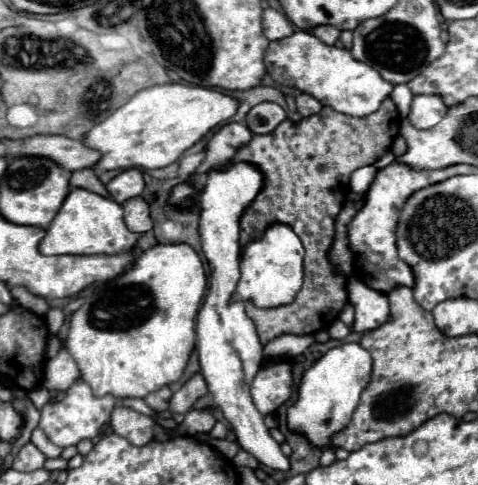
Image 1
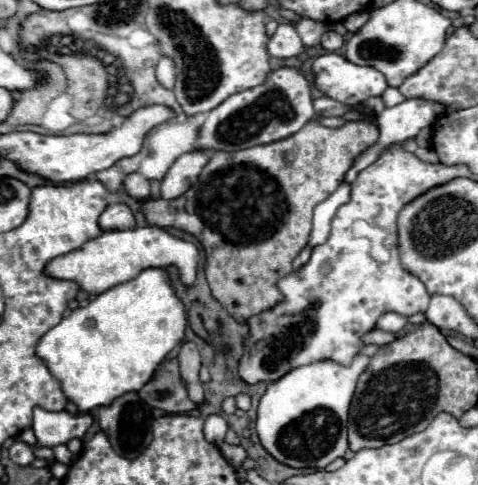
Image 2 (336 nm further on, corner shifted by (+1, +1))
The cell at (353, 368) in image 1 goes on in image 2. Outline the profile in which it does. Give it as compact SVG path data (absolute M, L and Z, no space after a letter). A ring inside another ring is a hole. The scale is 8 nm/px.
M357 354L349 366L321 360L293 368L267 386L257 408L257 434L263 448L281 464L293 468L325 468L343 456L347 444L347 416L357 378L369 364L369 356Z

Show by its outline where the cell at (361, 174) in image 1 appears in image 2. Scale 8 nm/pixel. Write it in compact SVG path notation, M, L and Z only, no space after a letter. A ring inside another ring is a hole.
M409 98L409 100L405 100L405 102L397 104L397 106L385 108L385 110L377 116L377 126L379 126L379 132L381 132L379 140L377 140L371 148L367 148L367 150L355 160L355 164L353 164L353 166L349 168L349 172L345 174L345 182L351 184L363 168L367 168L369 164L373 164L373 162L381 156L383 150L387 150L387 148L393 146L393 144L401 144L401 142L405 142L405 140L409 140L409 138L415 138L423 128L435 124L437 118L443 116L443 114L445 114L445 108L443 108L441 104L429 102L429 100L423 100L423 98Z

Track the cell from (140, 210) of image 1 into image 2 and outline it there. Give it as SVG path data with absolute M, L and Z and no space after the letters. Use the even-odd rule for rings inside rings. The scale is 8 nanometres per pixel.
M109 204L99 218L101 230L129 230L135 228L135 216L125 204Z

